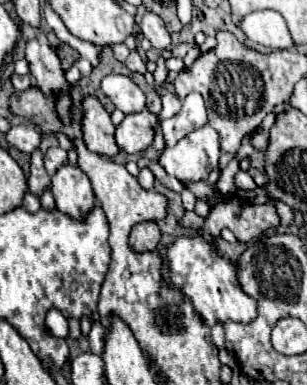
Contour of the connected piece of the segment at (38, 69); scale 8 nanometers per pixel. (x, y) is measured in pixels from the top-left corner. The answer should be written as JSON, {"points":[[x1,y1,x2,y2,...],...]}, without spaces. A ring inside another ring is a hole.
{"points":[[30,40,26,44,26,60,30,64,30,74,34,78,34,84,44,92,54,92,58,96,56,108,62,122,68,122,70,112,70,84,64,78,64,70,60,68,60,60,56,52,50,46,42,46,38,40]]}

